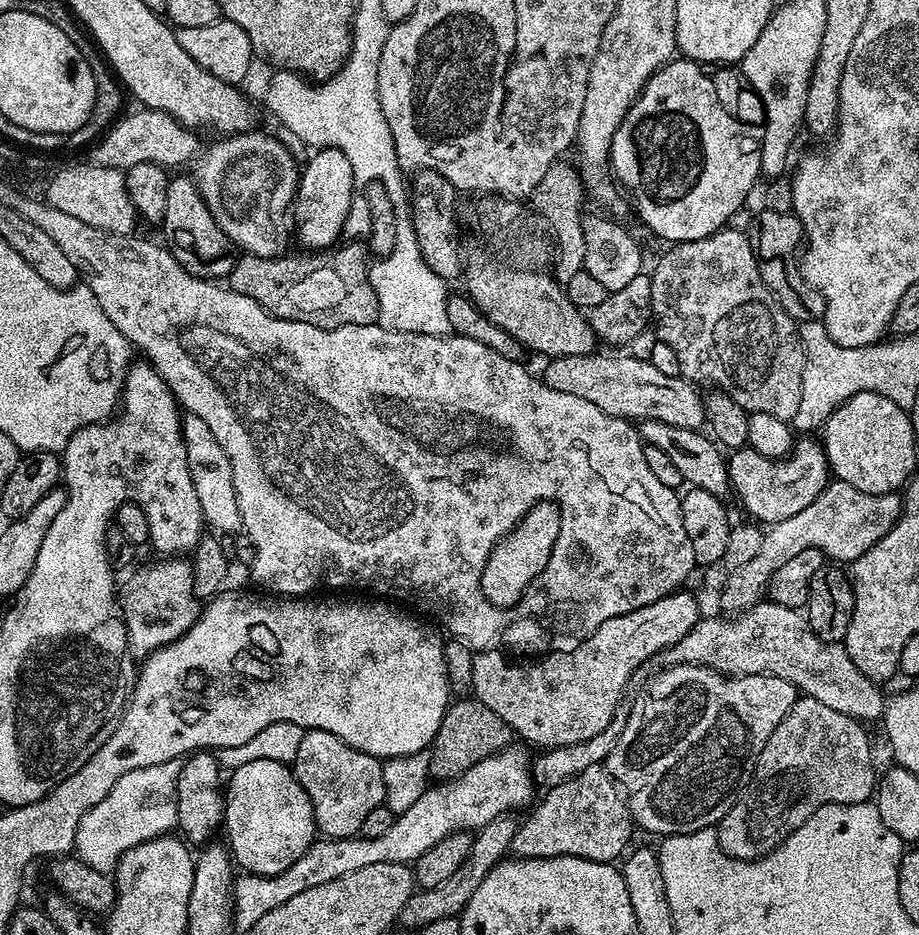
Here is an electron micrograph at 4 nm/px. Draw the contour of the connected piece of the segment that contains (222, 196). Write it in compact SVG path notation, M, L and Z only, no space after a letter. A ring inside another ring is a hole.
M256 131L228 134L218 139L220 141L217 144L212 144L209 148L207 145L199 157L200 165L196 168L196 174L194 173L194 181L215 222L232 239L241 253L274 258L285 255L286 252L283 242L280 241L280 219L287 208L289 211L293 207L296 188L300 184L301 169L298 164L296 168L296 160L292 157L291 150L282 141Z

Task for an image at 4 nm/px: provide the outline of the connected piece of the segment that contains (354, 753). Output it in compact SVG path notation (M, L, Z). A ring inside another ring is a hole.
M307 729L298 746L294 771L302 790L310 798L319 835L341 840L355 836L370 810L384 804L386 786L382 778L383 763L378 756L371 756L330 734L326 730Z

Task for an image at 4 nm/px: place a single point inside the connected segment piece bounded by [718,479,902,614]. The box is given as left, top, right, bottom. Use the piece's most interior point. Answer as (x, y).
(843, 523)

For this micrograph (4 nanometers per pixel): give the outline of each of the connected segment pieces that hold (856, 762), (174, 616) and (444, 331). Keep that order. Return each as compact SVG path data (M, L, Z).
M801 695L796 699L786 718L782 718L774 734L770 734L751 778L739 789L730 810L720 819L716 837L726 855L735 860L761 860L822 806L869 803L876 791L878 768L876 772L872 765L872 744L864 728L867 727L861 721L830 710L830 706L818 702L818 698Z
M184 558L160 560L134 573L125 588L123 585L120 596L120 614L127 628L128 649L138 660L176 641L200 613L200 604L193 590L191 563Z
M397 219L394 246L371 261L368 277L378 298L377 321L386 330L431 336L446 336L453 331L448 313L449 285L426 266L411 219Z

